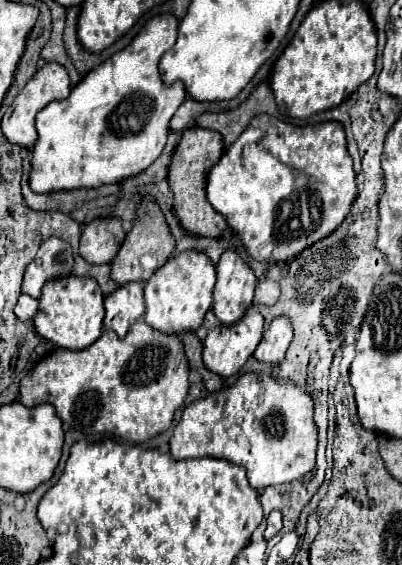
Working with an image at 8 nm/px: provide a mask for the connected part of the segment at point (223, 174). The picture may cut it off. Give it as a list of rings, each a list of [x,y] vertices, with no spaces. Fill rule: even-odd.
[[[260,114],[222,154],[206,176],[206,198],[218,214],[226,216],[228,226],[240,236],[248,254],[258,262],[286,262],[332,234],[348,216],[356,198],[356,172],[346,148],[344,126],[340,122],[322,122],[314,126],[296,126],[280,118]]]

